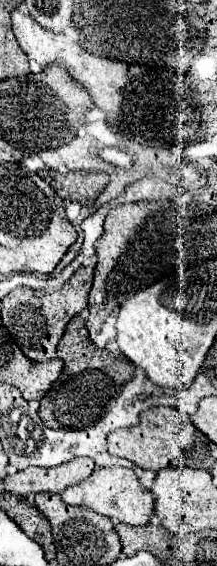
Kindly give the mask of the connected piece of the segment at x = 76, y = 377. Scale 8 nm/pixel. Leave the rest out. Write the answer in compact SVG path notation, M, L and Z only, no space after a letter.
M80 315L72 317L72 323L68 323L60 343L56 357L64 361L64 371L58 377L58 381L50 387L50 391L44 395L40 405L40 419L48 427L66 427L66 429L84 429L98 421L98 417L104 413L106 403L120 393L122 385L128 383L134 377L134 365L130 359L126 359L122 353L112 353L108 349L100 349L92 343L88 337L86 323Z

